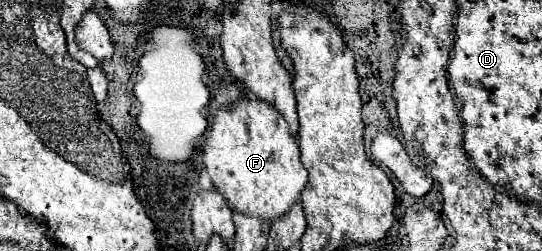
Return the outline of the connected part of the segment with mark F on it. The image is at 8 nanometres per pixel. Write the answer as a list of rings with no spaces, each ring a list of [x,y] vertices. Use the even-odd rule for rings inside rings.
[[[253,97],[239,99],[213,113],[211,127],[205,135],[203,163],[213,181],[213,187],[225,197],[233,211],[249,213],[267,223],[273,223],[281,215],[285,215],[293,207],[293,203],[301,199],[301,191],[307,187],[307,169],[299,159],[299,145],[297,139],[289,133],[287,121],[269,103]]]

